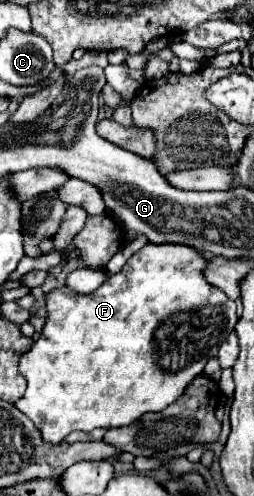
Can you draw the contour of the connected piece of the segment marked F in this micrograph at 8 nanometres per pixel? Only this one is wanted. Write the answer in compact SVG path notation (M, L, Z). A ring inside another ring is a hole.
M146 244L142 250L138 250L136 254L130 256L130 260L124 264L124 268L118 274L112 274L98 290L94 290L92 294L76 294L72 290L60 288L60 290L52 290L46 296L46 310L48 310L48 320L46 326L42 330L40 340L20 356L20 374L26 378L28 386L24 396L16 402L16 408L26 414L36 428L40 430L44 442L48 444L60 444L70 432L74 430L82 430L82 432L92 432L94 428L118 428L118 426L128 426L132 422L136 422L138 418L142 418L148 412L160 412L164 410L168 404L172 404L176 398L180 398L180 394L184 392L184 388L198 376L204 372L204 366L210 358L214 358L218 354L220 342L224 342L224 338L228 338L228 334L234 330L234 324L238 322L236 316L236 304L234 300L230 300L220 288L210 286L204 280L204 266L206 260L190 246L178 246L178 244ZM166 350L166 366L158 364L158 354L162 354Z

